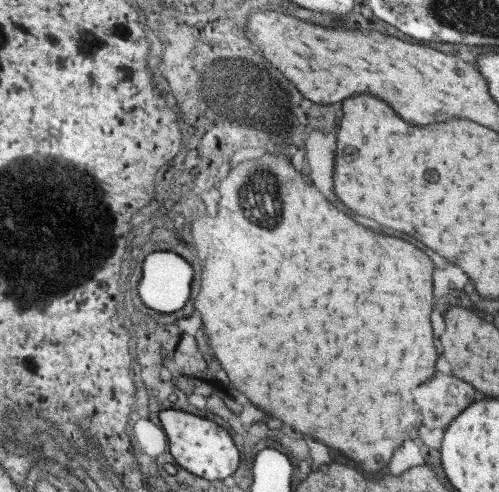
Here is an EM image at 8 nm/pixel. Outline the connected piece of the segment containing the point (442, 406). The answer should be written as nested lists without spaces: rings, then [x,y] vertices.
[[[435,375],[425,385],[413,391],[415,403],[421,409],[423,425],[429,429],[446,429],[452,419],[475,401],[473,385],[454,375]]]

